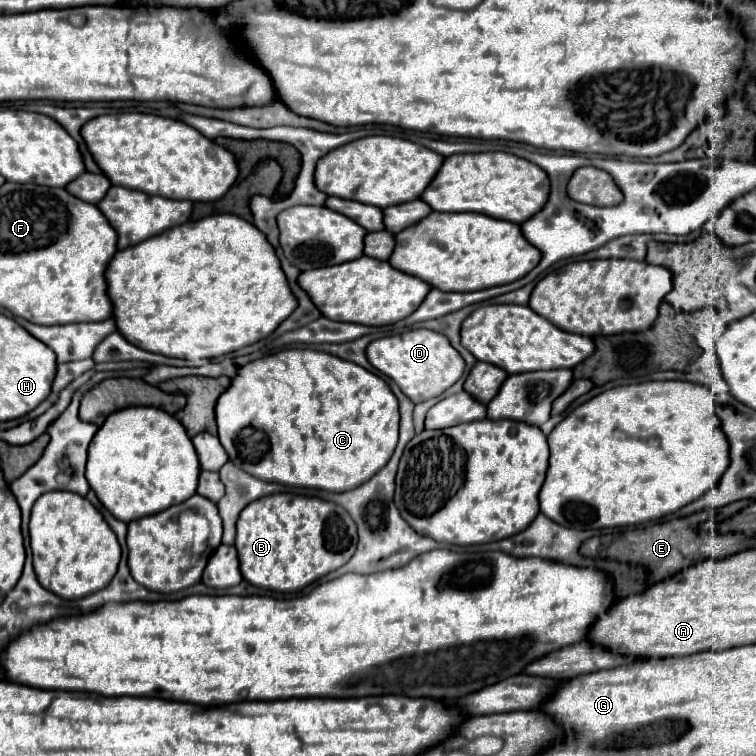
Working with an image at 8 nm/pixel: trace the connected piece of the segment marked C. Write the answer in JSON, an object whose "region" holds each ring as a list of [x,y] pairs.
{"region":[[[293,348],[245,364],[217,400],[219,440],[229,460],[255,478],[287,486],[347,492],[385,466],[399,440],[397,398],[383,378],[337,356]]]}

